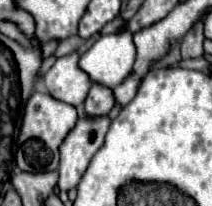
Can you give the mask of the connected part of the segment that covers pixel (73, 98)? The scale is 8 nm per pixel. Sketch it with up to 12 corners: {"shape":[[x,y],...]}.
{"shape":[[95,33],[43,75],[49,95],[81,105],[93,81],[79,57],[99,39]]}

